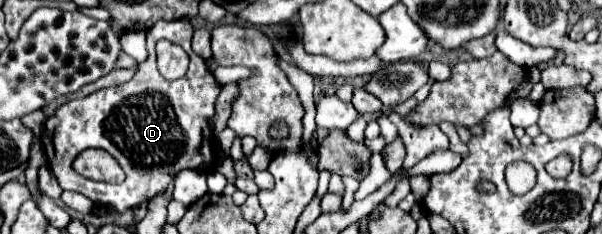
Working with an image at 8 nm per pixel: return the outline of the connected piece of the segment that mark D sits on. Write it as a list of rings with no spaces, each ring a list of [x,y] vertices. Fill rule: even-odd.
[[[157,21],[147,31],[147,53],[149,57],[137,65],[131,81],[119,87],[107,87],[95,91],[83,99],[73,99],[57,107],[53,117],[45,121],[43,149],[47,163],[57,177],[59,185],[69,191],[87,195],[93,203],[111,207],[115,211],[133,209],[155,195],[163,193],[173,173],[183,169],[209,169],[213,155],[213,133],[209,119],[215,113],[215,99],[219,95],[219,83],[199,55],[191,49],[193,27],[189,21]],[[167,39],[181,45],[191,63],[181,79],[167,81],[157,71],[155,43]],[[87,147],[101,147],[109,151],[125,171],[121,185],[97,183],[81,177],[73,169],[75,157]]]

